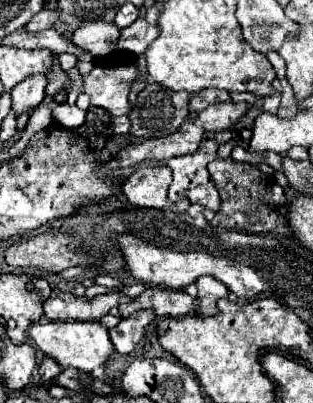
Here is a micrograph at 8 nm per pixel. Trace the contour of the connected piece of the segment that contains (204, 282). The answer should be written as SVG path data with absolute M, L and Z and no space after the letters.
M198 277L194 285L196 285L196 297L200 303L200 309L204 311L204 315L214 315L216 313L216 301L220 297L228 295L226 285L222 285L214 277Z

